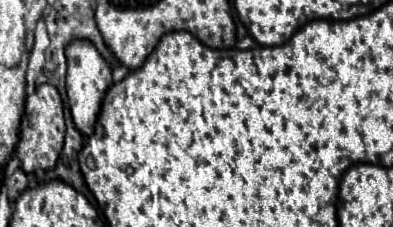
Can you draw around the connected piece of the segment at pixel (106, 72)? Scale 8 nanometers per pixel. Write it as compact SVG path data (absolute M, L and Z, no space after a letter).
M75 41L75 45L67 49L67 97L73 121L81 133L85 135L93 133L93 125L101 111L101 101L111 83L113 83L111 67L91 41Z

